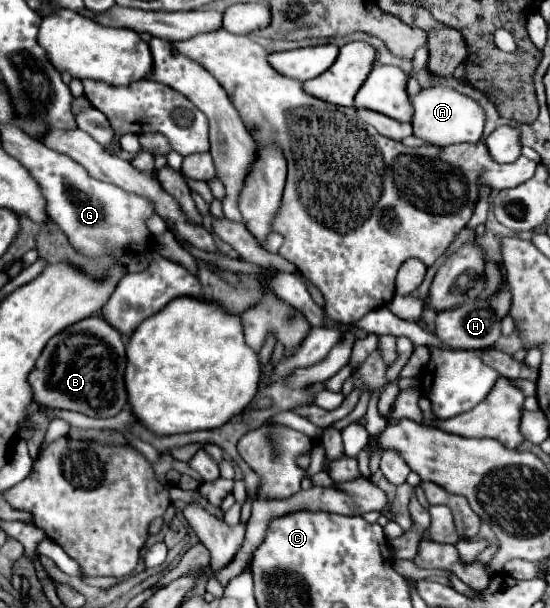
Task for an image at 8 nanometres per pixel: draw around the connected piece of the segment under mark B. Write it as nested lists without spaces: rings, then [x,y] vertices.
[[[89,316],[67,326],[47,342],[35,362],[33,372],[29,372],[27,382],[33,390],[33,402],[43,408],[73,410],[91,418],[117,416],[125,408],[125,344],[121,340],[121,334],[113,330],[107,322],[103,322],[99,316]]]

